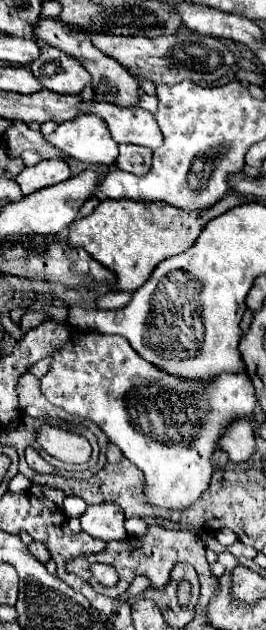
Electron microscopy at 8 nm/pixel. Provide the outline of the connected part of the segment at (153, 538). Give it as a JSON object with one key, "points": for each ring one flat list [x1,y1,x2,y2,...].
{"points":[[154,523,154,525,148,525,148,533,140,535,140,537,130,535,130,537,126,537,124,541,110,541,110,543,106,545,106,549,100,551,100,553,90,553,90,555,74,557,72,561,66,561,66,569,68,569,68,573,74,573,74,575,82,577,82,579,88,581,88,583,94,583,94,579,92,579,92,575,90,575,90,569,88,569,90,563,106,563,106,565,112,565,112,567,118,571,120,581,118,581,118,585,112,587,112,589,100,585,100,593,116,599,118,595,122,595,122,593,130,587,130,583,134,581,136,575,146,575,146,577,150,579,150,587,152,587,152,589,164,589,164,587,170,583,170,573,172,573,174,565,176,565,176,563,190,563,190,565,196,569,196,573,198,573,200,585,202,585,202,589,204,589,200,597,202,597,202,601,204,601,204,605,206,605,208,599,212,597,214,587,216,587,218,581,216,581,216,577,210,573,210,567,208,567,208,561,206,561,206,557,204,557,204,551,206,551,206,547,204,547,202,539,200,539,194,531,174,531,174,529,166,529,166,527]]}

